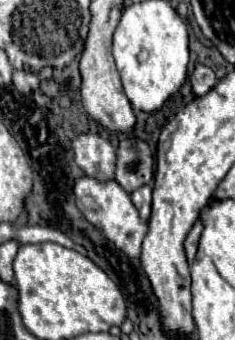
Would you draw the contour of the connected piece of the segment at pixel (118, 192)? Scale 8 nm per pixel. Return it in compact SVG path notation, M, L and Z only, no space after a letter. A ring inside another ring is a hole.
M83 177L75 183L75 197L77 197L77 207L81 213L87 217L89 223L93 223L97 229L105 233L105 237L115 243L115 247L123 249L129 257L139 257L141 255L141 241L147 235L147 221L143 221L131 203L129 193L117 185L117 181L107 181L101 183L93 177Z

